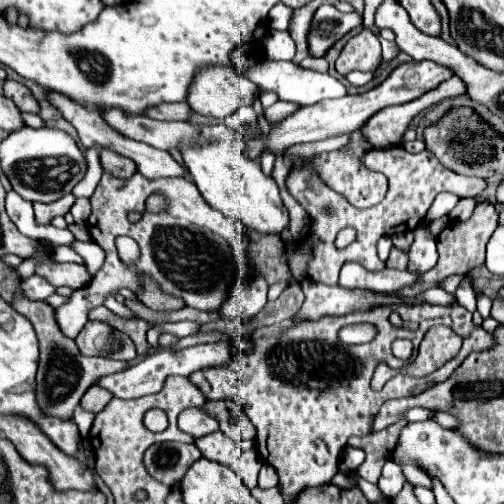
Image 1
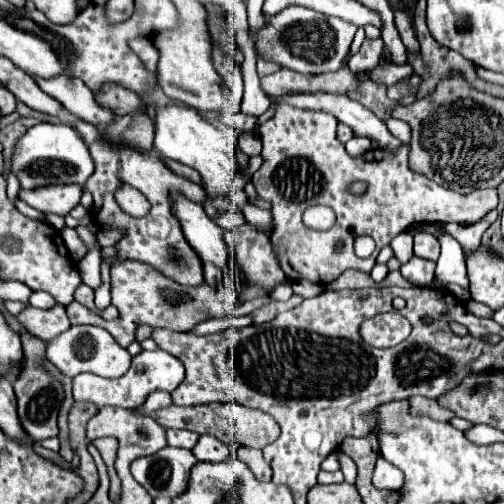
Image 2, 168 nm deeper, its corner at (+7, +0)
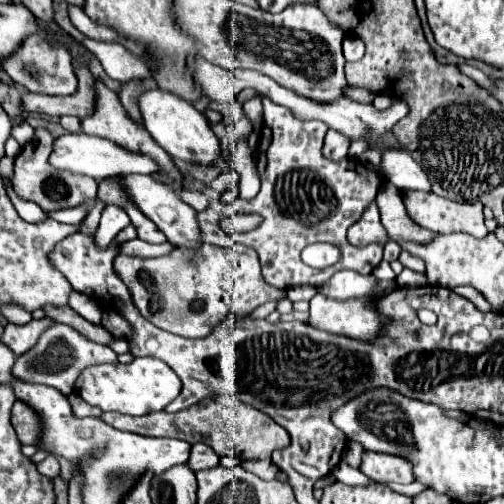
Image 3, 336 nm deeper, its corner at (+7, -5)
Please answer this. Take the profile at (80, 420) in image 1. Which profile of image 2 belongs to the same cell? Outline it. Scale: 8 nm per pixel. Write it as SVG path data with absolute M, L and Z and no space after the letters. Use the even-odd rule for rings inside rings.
M143 350L141 354L133 356L133 364L129 368L129 372L121 378L101 378L97 374L79 374L77 378L73 378L73 396L77 402L93 402L99 408L103 406L117 406L117 408L139 408L147 396L155 390L163 390L163 392L173 392L185 378L185 370L181 366L181 360L171 356L169 352L163 350L153 350L147 352Z

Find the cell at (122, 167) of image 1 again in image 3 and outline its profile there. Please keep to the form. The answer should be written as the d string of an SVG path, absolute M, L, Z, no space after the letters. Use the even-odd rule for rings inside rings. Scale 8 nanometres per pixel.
M153 77L143 79L143 81L135 79L135 81L125 83L123 91L119 93L119 99L121 99L127 115L129 115L135 123L143 123L143 119L141 119L141 109L139 109L139 97L141 97L141 93L143 93L143 91L149 91L149 89L153 89L153 87L155 87L155 79L153 79Z

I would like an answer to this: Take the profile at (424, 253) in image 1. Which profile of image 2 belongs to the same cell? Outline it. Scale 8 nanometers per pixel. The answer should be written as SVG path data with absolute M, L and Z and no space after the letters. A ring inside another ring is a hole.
M413 256L407 264L401 266L401 274L413 284L413 286L429 286L433 282L435 262L429 262L425 258Z

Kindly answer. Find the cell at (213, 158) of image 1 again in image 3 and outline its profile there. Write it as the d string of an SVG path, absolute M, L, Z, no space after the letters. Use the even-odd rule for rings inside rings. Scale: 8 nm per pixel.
M153 89L141 95L141 115L143 115L143 125L155 139L159 147L163 147L171 157L181 159L185 163L197 163L197 165L213 165L219 155L221 155L221 145L219 137L213 133L209 127L207 117L197 111L189 101L163 91L163 89Z

